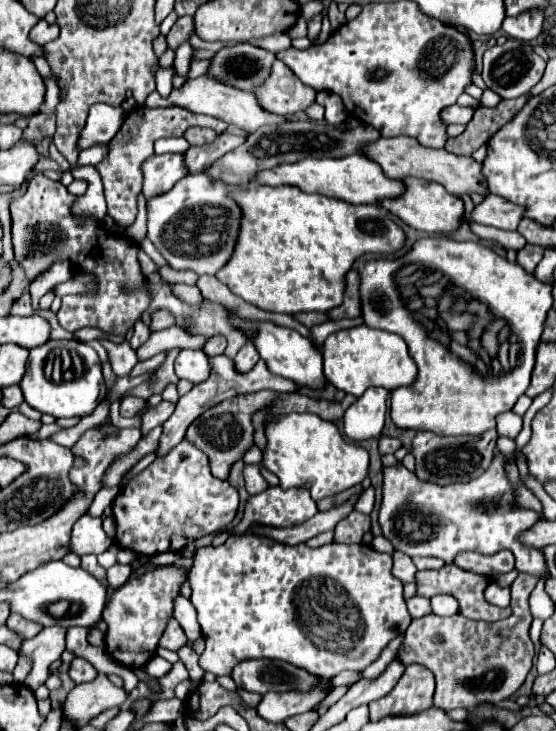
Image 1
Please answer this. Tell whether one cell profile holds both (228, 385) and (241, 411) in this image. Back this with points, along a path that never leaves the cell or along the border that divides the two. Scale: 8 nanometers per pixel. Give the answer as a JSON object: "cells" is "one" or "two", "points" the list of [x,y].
{"cells":"two","points":[[188,427],[203,412],[212,408],[215,404],[221,403],[223,400],[231,399],[237,394],[248,394],[258,392],[259,390],[293,393]]}

